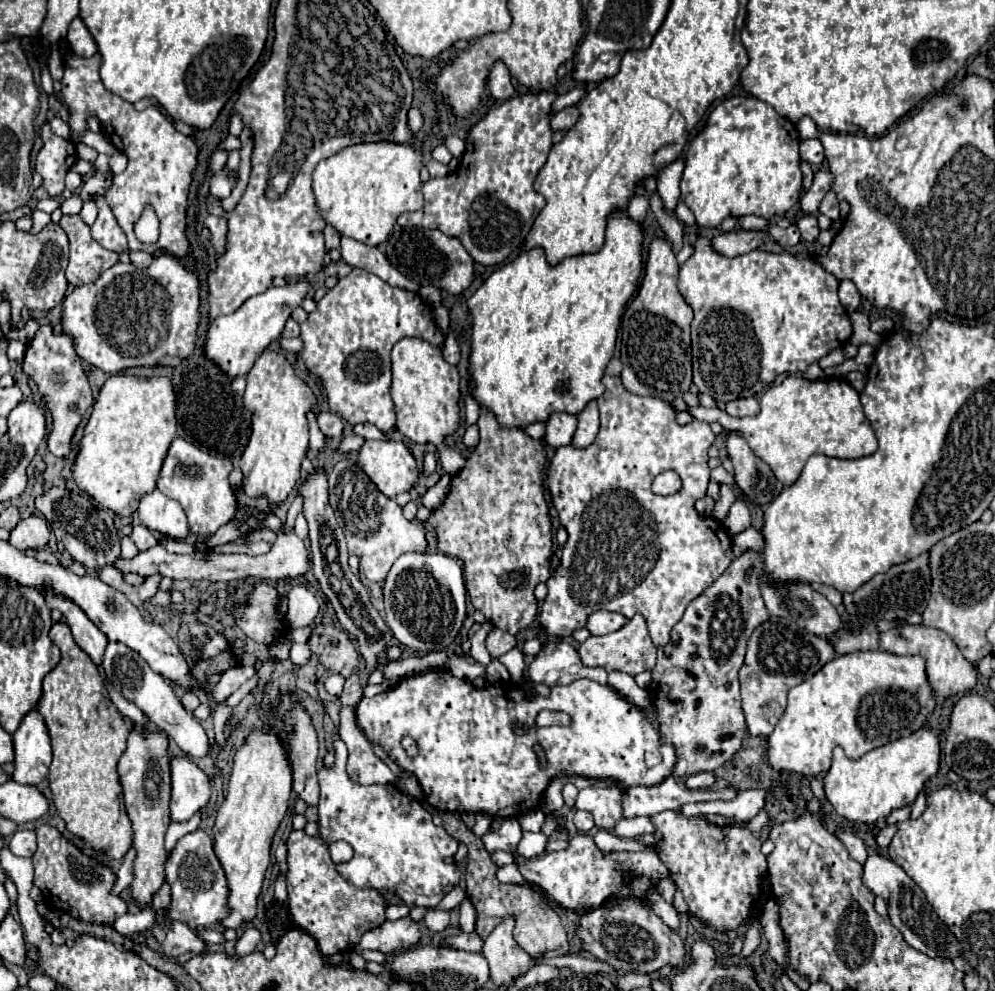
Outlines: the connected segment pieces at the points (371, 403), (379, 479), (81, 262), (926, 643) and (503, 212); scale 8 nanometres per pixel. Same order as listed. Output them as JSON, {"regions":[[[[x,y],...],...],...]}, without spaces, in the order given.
{"regions":[[[[355,268],[349,276],[341,278],[319,302],[307,322],[301,324],[301,360],[309,374],[323,382],[323,392],[333,414],[339,414],[347,424],[359,422],[375,424],[385,436],[395,430],[395,404],[391,402],[391,350],[403,338],[421,338],[431,346],[443,348],[445,336],[433,320],[433,306],[419,294],[393,288],[379,276]]],[[[365,440],[359,448],[357,462],[373,484],[389,498],[409,492],[419,478],[417,464],[403,442]]],[[[63,216],[59,226],[69,238],[67,282],[71,286],[95,282],[107,268],[111,268],[119,260],[117,252],[101,248],[91,238],[89,226],[79,216]]],[[[901,626],[893,628],[889,632],[881,634],[881,648],[885,652],[897,654],[897,656],[921,656],[925,658],[925,670],[927,670],[927,680],[937,698],[951,698],[957,694],[971,692],[977,686],[977,670],[971,662],[963,658],[955,642],[941,630],[937,628],[927,628],[927,626]]],[[[537,92],[537,94],[521,94],[505,102],[491,100],[491,108],[483,120],[479,120],[469,134],[467,150],[461,160],[461,166],[445,176],[431,178],[423,184],[421,192],[425,196],[425,206],[411,214],[401,214],[397,224],[401,227],[421,227],[429,230],[441,230],[447,236],[459,238],[471,258],[483,266],[503,264],[511,254],[519,252],[523,240],[531,228],[535,216],[543,210],[545,198],[533,190],[533,180],[539,168],[547,162],[547,154],[551,152],[551,128],[549,128],[549,110],[555,100],[553,92]]]]}

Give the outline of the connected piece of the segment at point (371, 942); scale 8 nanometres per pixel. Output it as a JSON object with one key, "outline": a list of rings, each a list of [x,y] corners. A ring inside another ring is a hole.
{"outline":[[[401,918],[401,920],[387,920],[379,928],[369,930],[363,934],[361,942],[357,944],[357,952],[361,950],[379,950],[383,954],[393,954],[405,948],[411,948],[419,942],[419,924],[413,922],[411,918]]]}

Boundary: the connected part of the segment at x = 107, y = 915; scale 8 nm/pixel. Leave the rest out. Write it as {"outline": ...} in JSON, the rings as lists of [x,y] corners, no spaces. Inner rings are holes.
{"outline":[[[37,826],[37,849],[32,856],[34,866],[33,884],[41,890],[43,902],[59,912],[67,912],[83,922],[91,924],[105,924],[111,926],[115,918],[127,912],[127,902],[119,896],[111,894],[115,876],[109,868],[101,866],[99,862],[81,854],[71,842],[67,842],[55,828],[51,826]]]}

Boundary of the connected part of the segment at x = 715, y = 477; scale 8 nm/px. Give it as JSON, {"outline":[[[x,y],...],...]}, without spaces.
{"outline":[[[719,465],[718,467],[711,470],[711,476],[710,479],[712,481],[715,481],[719,484],[727,484],[729,486],[735,486],[736,483],[734,480],[733,475],[728,473],[722,465]]]}

